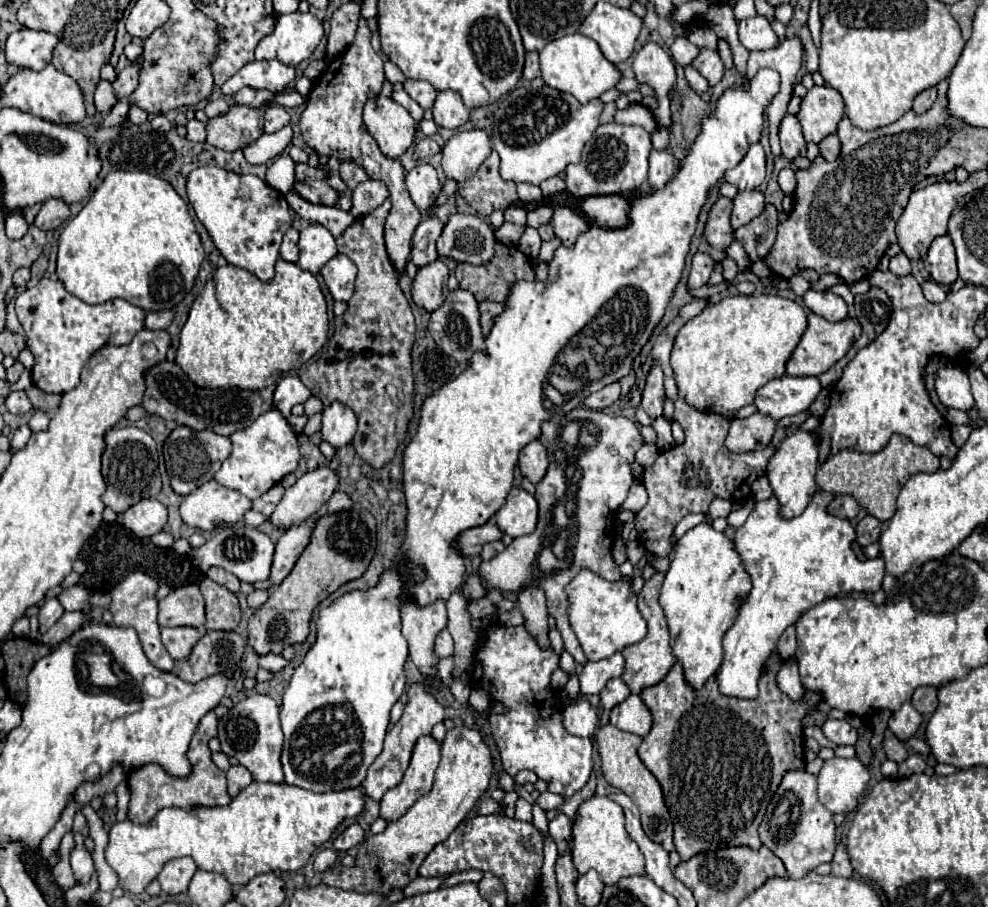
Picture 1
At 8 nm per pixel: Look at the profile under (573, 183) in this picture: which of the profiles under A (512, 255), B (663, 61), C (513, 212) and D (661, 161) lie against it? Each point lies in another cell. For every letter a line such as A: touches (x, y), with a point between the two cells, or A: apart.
A: apart
B: apart
C: apart
D: touches (648, 167)

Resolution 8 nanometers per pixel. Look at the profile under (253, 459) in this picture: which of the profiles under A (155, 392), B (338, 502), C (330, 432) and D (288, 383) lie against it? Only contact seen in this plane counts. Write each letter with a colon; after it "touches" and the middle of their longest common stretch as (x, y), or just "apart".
A: touches (250, 424)
B: apart
C: apart
D: touches (279, 411)

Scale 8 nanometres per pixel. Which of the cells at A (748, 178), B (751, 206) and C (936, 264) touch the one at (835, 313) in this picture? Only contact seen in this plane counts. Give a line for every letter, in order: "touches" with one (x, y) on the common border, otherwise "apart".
A: apart
B: apart
C: apart

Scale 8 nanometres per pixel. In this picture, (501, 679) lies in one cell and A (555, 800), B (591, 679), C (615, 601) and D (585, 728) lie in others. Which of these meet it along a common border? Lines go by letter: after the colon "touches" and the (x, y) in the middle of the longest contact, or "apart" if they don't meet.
A: touches (557, 793)
B: apart
C: apart
D: touches (568, 731)

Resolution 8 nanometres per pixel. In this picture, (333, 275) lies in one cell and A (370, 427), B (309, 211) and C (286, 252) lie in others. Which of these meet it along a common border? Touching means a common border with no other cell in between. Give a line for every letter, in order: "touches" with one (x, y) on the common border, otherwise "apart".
A: touches (356, 273)
B: apart
C: apart

